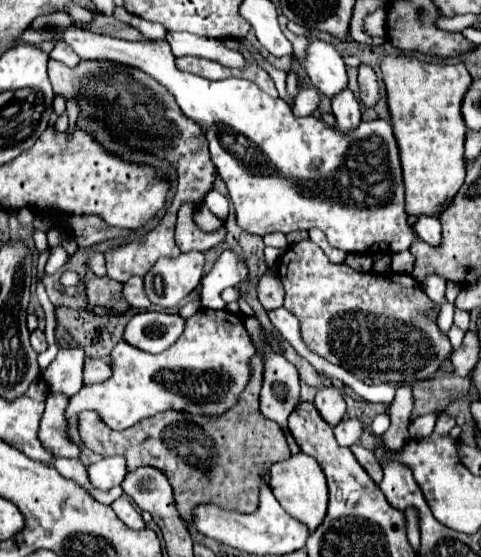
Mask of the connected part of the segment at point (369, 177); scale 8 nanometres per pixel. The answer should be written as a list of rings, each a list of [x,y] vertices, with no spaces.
[[[68,26],[64,30],[54,28],[26,28],[18,44],[40,44],[40,42],[56,42],[62,40],[82,58],[82,60],[112,60],[122,62],[126,66],[140,68],[142,72],[150,74],[162,86],[166,86],[182,112],[198,122],[210,142],[212,162],[226,182],[230,198],[236,208],[238,226],[250,234],[266,236],[270,232],[296,232],[296,230],[310,230],[320,228],[330,246],[352,252],[352,254],[396,254],[408,250],[412,242],[418,238],[414,226],[408,222],[408,214],[404,210],[404,180],[402,180],[402,166],[400,166],[400,152],[398,142],[388,120],[372,120],[360,122],[354,130],[342,134],[322,120],[314,116],[298,118],[292,114],[288,104],[280,98],[270,98],[264,94],[254,82],[242,78],[226,78],[226,80],[206,80],[194,74],[180,72],[174,66],[170,44],[166,40],[142,40],[142,42],[128,42],[110,38],[104,34],[96,34],[78,26]]]

